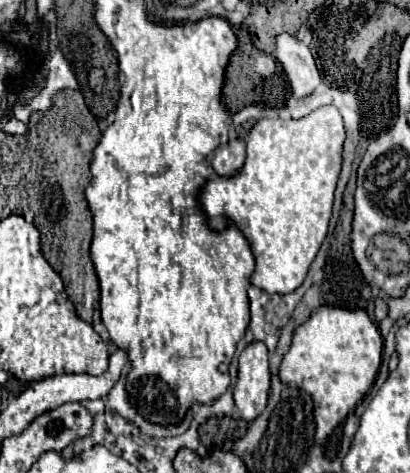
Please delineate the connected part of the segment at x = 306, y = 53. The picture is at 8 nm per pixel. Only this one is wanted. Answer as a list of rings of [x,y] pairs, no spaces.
[[[292,34],[276,36],[276,60],[282,64],[292,92],[296,98],[308,96],[320,84],[320,72],[316,68],[310,48]]]

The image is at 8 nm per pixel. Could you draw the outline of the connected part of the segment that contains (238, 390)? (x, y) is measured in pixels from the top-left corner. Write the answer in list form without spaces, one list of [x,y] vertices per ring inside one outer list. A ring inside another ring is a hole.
[[[252,342],[238,360],[237,382],[234,385],[234,417],[246,422],[254,420],[266,406],[270,390],[268,350],[262,342]]]

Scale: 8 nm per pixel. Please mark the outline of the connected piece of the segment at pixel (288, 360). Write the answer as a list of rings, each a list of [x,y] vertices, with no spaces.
[[[322,304],[304,324],[296,326],[290,350],[280,364],[280,378],[286,386],[306,390],[314,402],[314,444],[322,444],[336,424],[370,392],[380,368],[382,336],[366,310],[338,310]]]

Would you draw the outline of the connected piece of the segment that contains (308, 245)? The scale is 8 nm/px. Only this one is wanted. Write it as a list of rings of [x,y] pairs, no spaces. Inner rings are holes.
[[[322,106],[314,112],[310,112],[308,116],[304,118],[290,118],[290,120],[282,120],[280,116],[274,116],[274,118],[260,118],[256,122],[256,126],[250,130],[248,138],[246,138],[246,162],[244,162],[244,168],[232,176],[232,178],[214,178],[210,182],[206,182],[204,190],[200,192],[200,204],[208,216],[208,222],[214,230],[220,230],[220,214],[222,216],[228,216],[240,230],[242,234],[248,238],[250,242],[250,248],[252,248],[252,254],[256,258],[256,270],[252,272],[250,276],[250,282],[258,288],[262,288],[264,292],[270,292],[270,294],[288,294],[288,292],[294,292],[306,278],[306,272],[312,264],[312,260],[316,258],[318,254],[318,248],[322,244],[322,240],[326,238],[326,232],[328,232],[328,222],[330,222],[330,216],[332,216],[332,202],[334,202],[334,190],[336,190],[336,184],[338,184],[338,178],[340,178],[340,170],[342,170],[342,148],[344,148],[344,138],[346,138],[346,132],[344,132],[344,122],[342,122],[342,116],[340,112],[334,108],[334,106]]]

